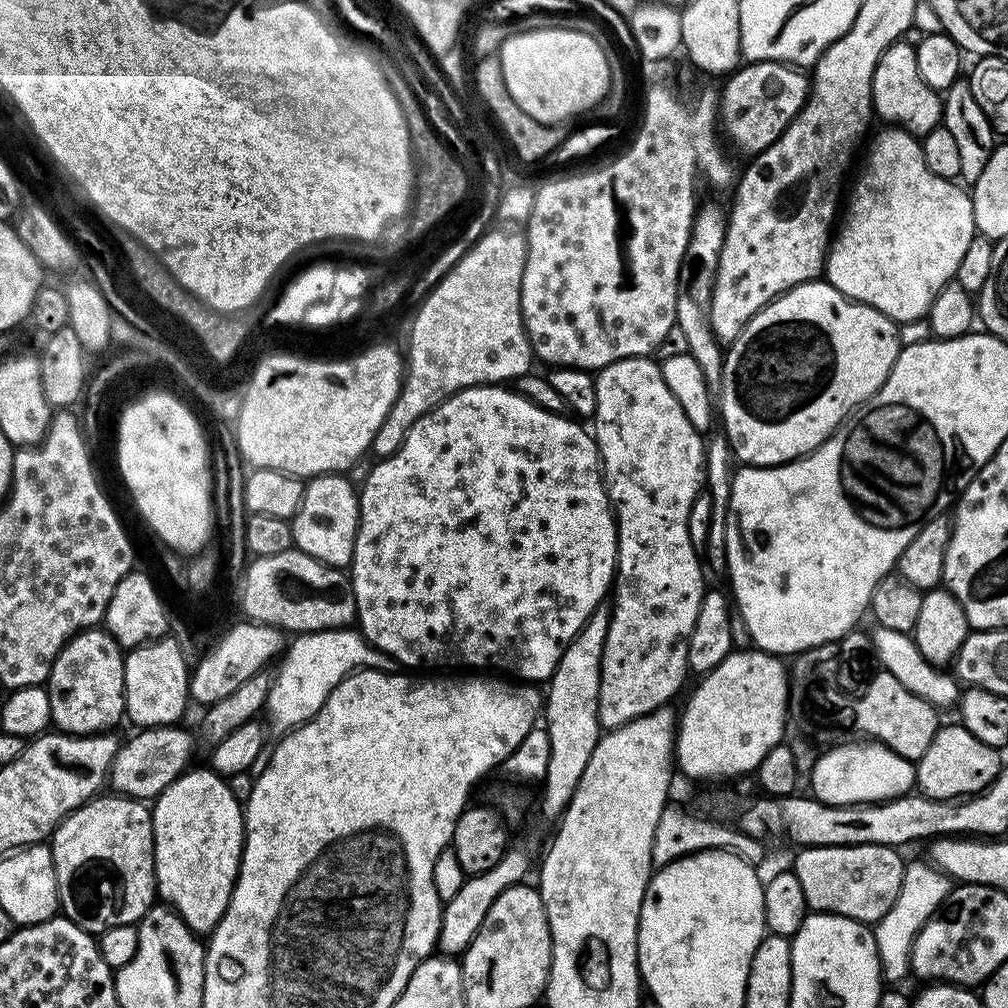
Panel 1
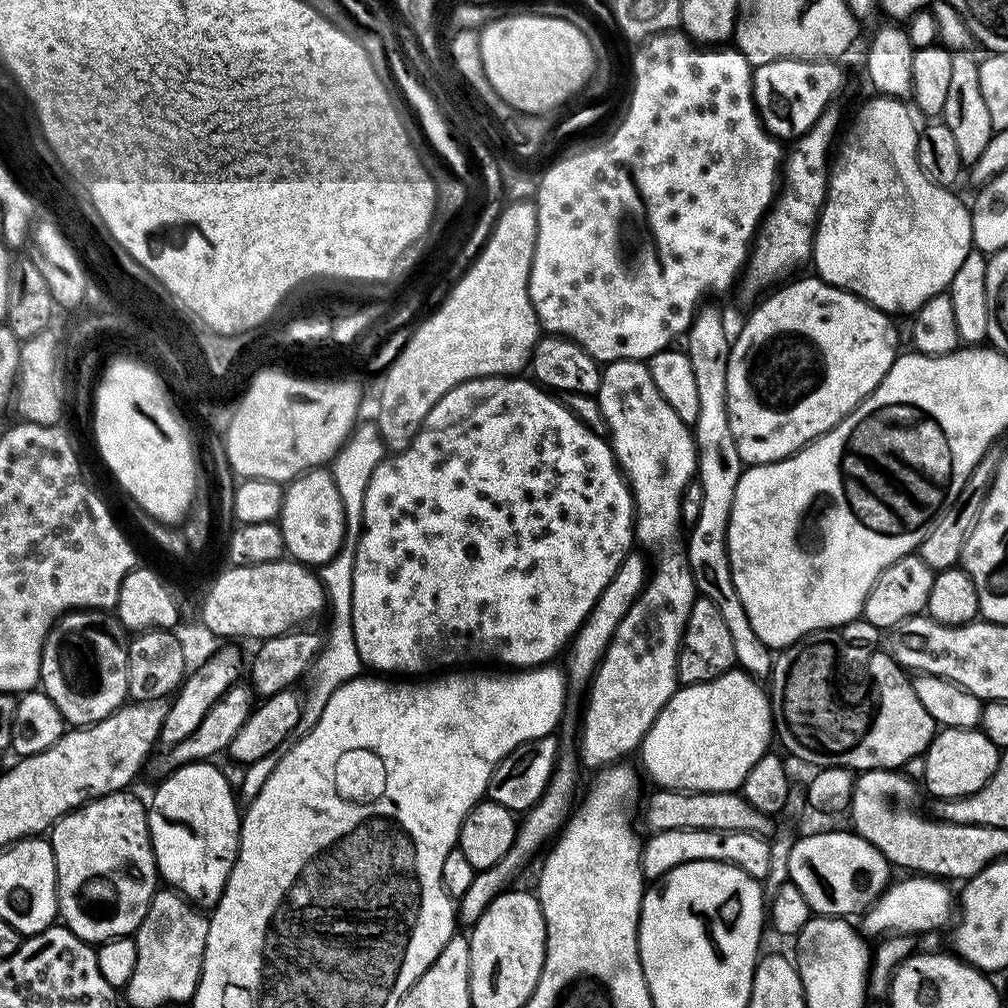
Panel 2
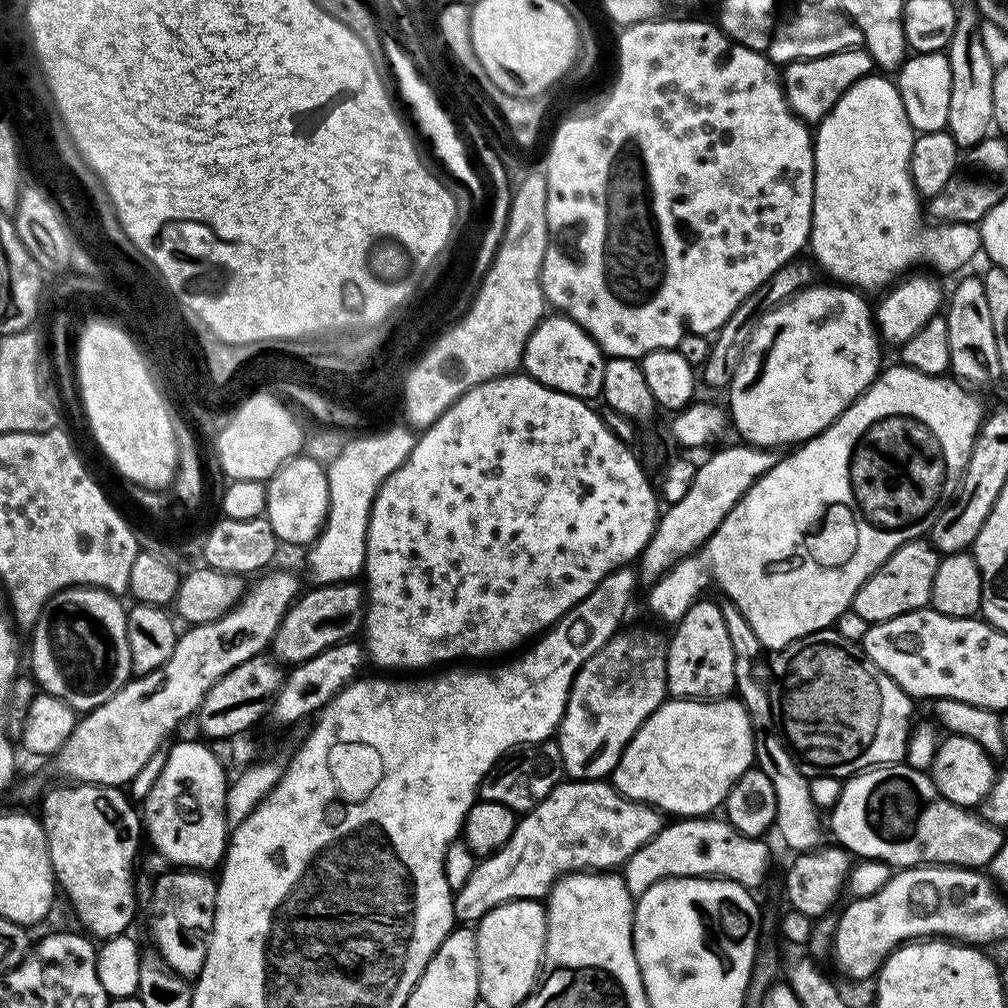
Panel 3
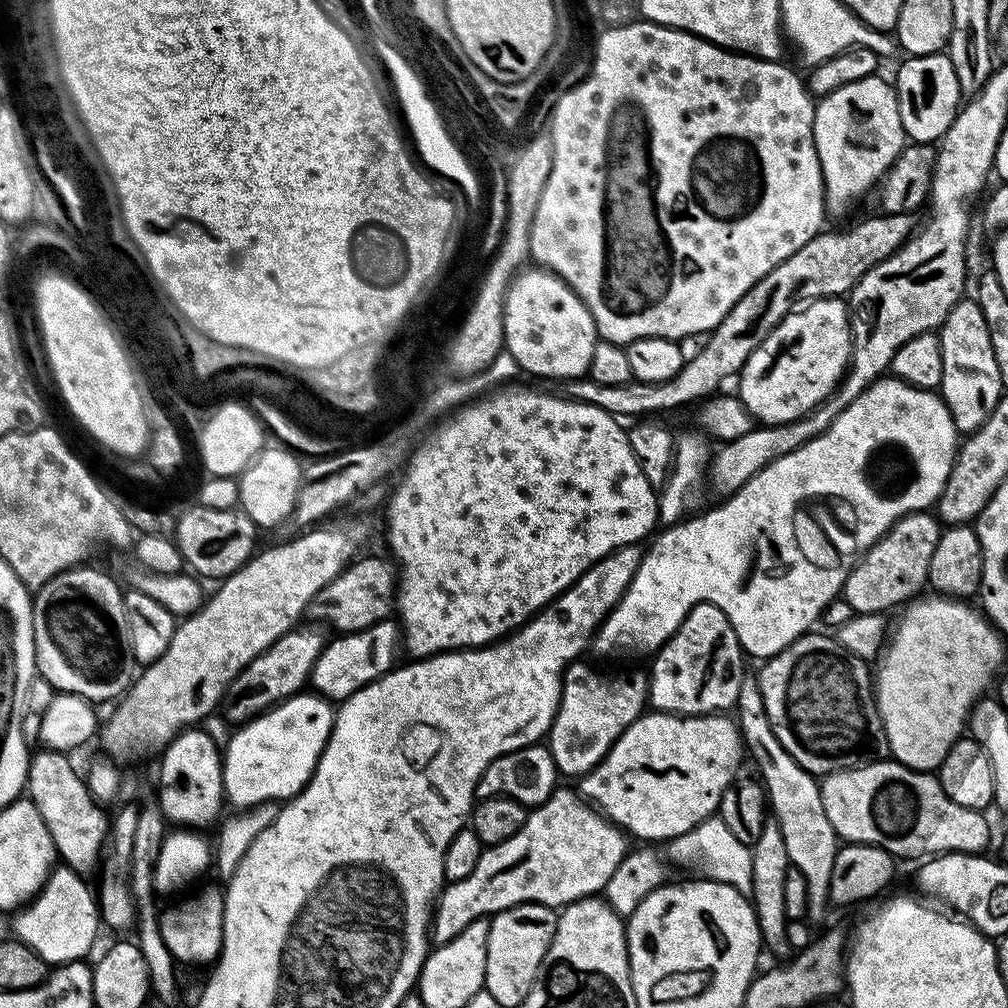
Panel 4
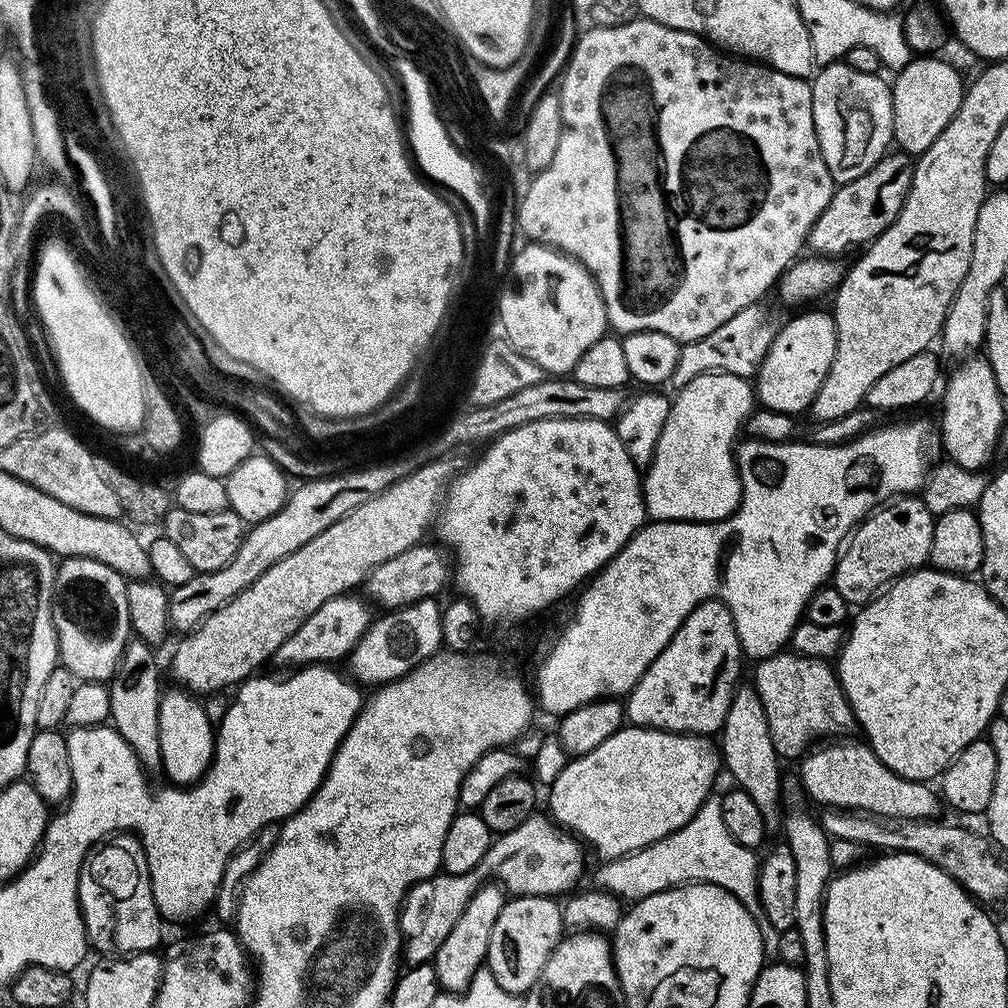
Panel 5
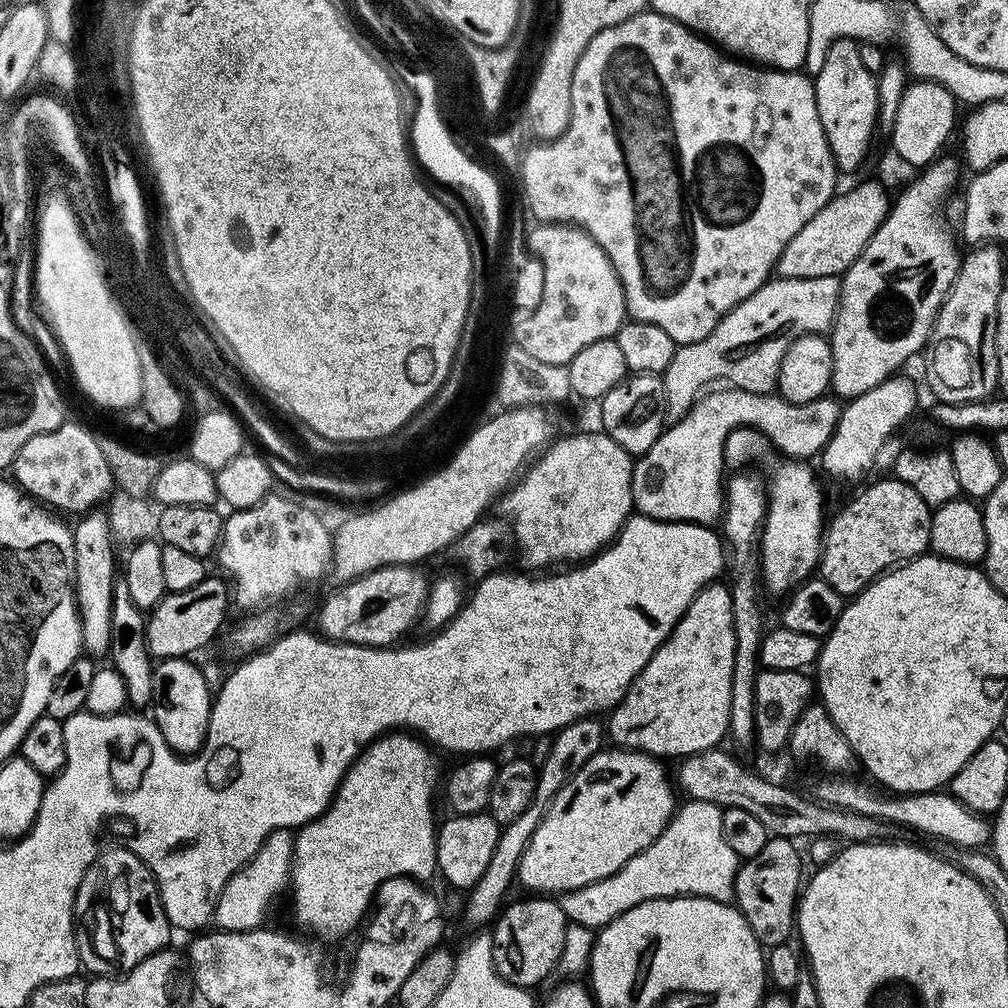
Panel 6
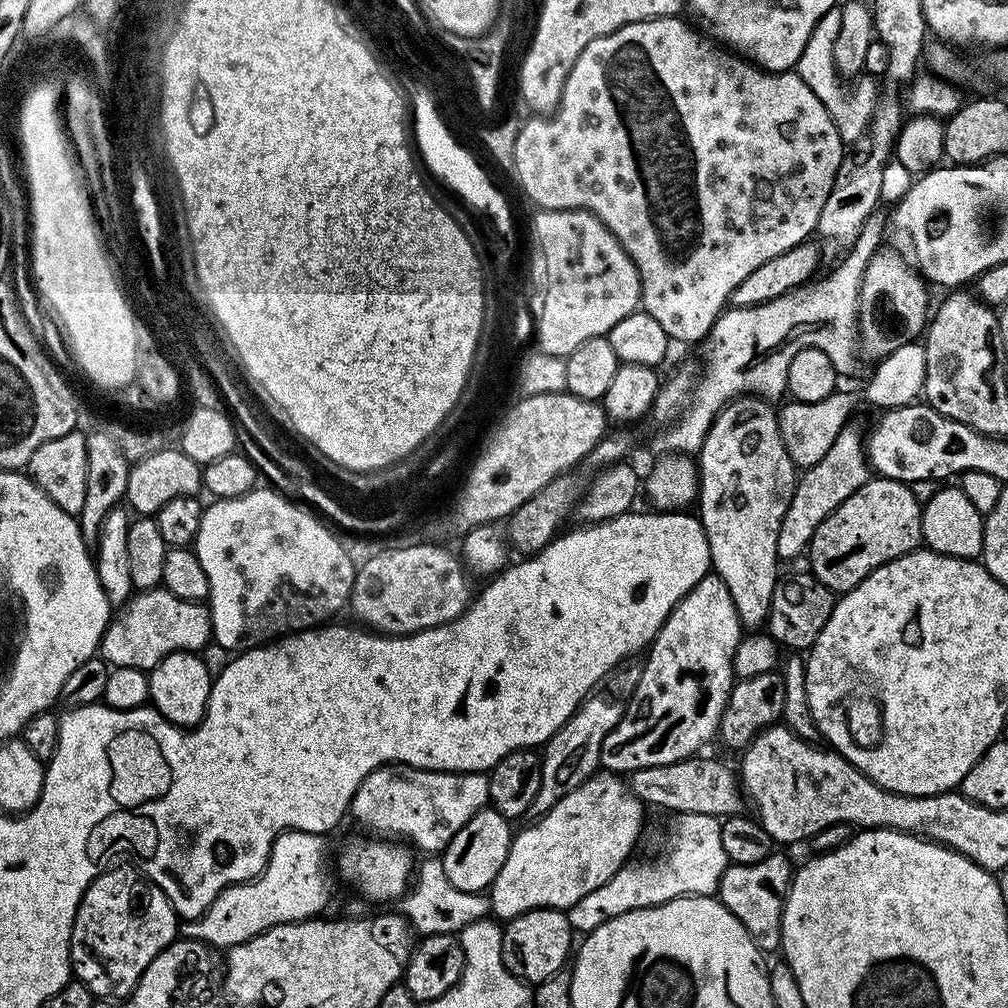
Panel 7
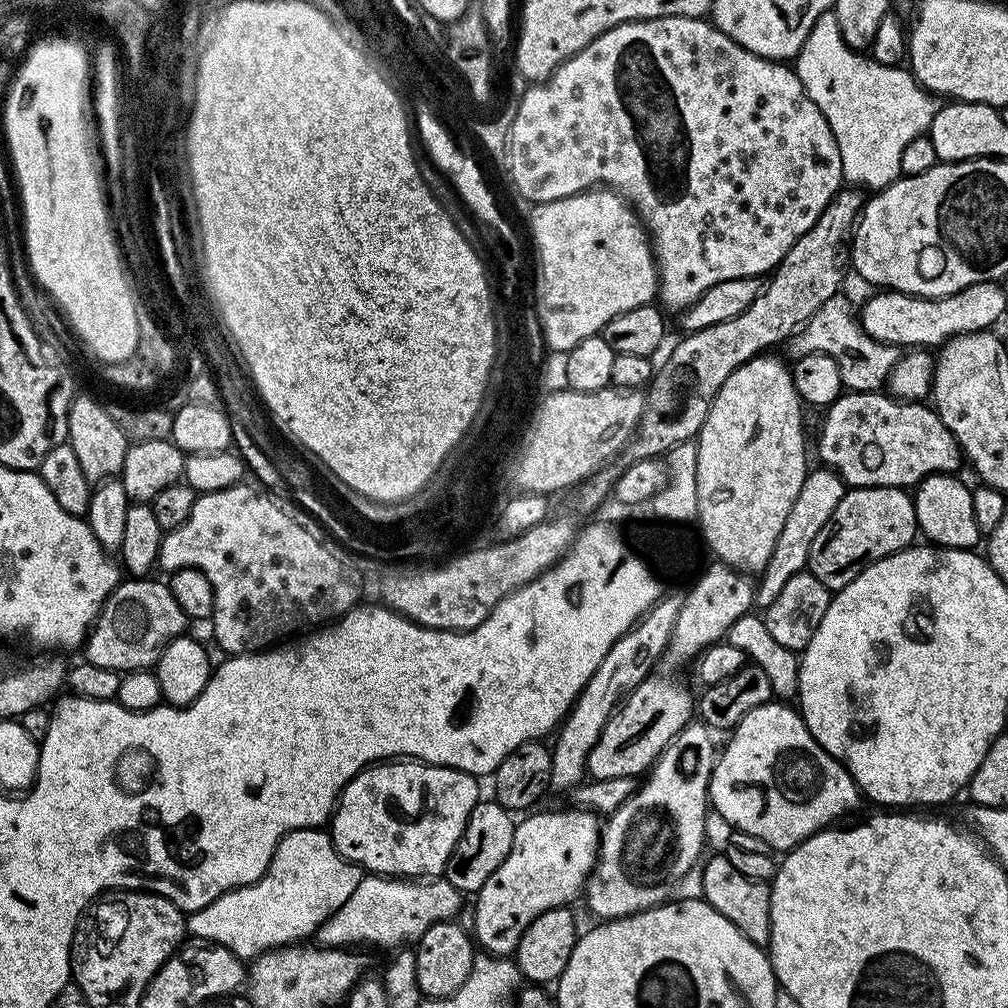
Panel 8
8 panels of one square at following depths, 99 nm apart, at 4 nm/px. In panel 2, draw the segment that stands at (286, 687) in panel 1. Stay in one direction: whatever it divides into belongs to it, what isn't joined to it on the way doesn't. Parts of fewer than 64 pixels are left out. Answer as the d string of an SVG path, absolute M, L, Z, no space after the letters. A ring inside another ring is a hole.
M349 544L346 548L346 554L342 558L332 560L325 564L319 571L319 578L324 586L327 597L329 598L332 610L332 622L330 630L326 632L326 639L323 641L320 649L320 655L314 661L314 671L312 676L312 689L303 697L303 708L301 717L298 718L297 725L294 726L291 735L299 738L305 736L310 730L314 730L314 726L318 722L318 718L322 718L322 710L326 706L326 702L334 694L334 690L338 690L348 680L357 679L361 675L362 665L360 655L358 654L358 646L354 642L354 630L352 624L352 580L353 580L353 548Z

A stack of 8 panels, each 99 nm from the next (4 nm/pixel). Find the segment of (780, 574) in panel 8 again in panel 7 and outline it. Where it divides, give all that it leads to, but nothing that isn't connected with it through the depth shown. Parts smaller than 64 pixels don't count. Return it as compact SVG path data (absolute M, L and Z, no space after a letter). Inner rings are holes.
M845 427L832 444L824 458L797 479L795 494L783 518L778 534L778 554L781 561L788 562L807 551L814 530L850 496L856 493L870 478L870 466L867 462L866 446L862 436Z

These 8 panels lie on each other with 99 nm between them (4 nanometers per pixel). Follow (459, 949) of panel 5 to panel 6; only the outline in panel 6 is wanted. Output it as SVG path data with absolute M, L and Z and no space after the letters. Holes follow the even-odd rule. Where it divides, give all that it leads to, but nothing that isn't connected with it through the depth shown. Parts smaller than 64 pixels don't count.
M599 719L575 720L551 737L552 745L544 756L544 765L541 763L538 768L536 797L523 814L518 814L518 818L514 818L514 822L503 825L498 846L494 850L494 858L490 858L490 866L486 866L486 874L482 874L482 878L478 878L478 882L467 893L468 902L464 906L464 920L468 924L473 924L473 929L483 929L495 921L509 899L508 887L511 886L512 880L514 884L517 879L522 854L528 849L530 838L538 830L544 815L548 813L552 799L556 797L558 790L562 790L562 786L571 776L578 774L578 770L582 770L582 766L586 766L586 762L590 762L590 758L594 758L594 754L601 751L603 744L600 743L605 743L606 732L601 721L599 724L596 720Z

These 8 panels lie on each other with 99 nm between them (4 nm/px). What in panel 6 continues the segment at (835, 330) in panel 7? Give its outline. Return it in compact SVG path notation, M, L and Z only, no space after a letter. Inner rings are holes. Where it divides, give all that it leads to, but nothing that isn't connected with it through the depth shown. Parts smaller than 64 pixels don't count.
M839 276L822 278L772 278L763 284L750 298L734 306L714 326L705 340L682 344L675 349L673 360L662 373L668 399L668 415L679 418L685 415L694 401L709 387L711 380L725 380L725 385L742 390L771 393L777 387L777 376L784 355L793 340L800 336L824 334L831 329L834 309L840 299Z

